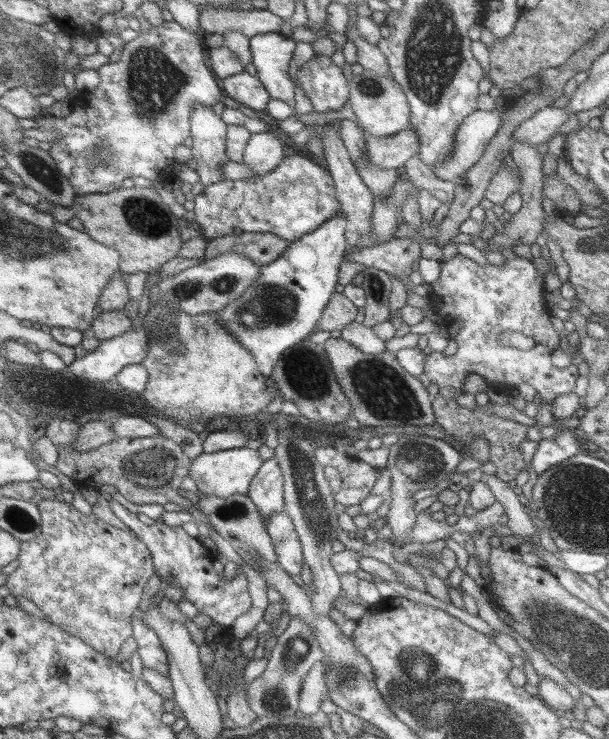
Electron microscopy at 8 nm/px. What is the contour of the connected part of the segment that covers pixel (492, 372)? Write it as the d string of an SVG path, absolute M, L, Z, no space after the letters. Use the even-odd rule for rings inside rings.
M457 253L457 256L448 262L442 261L439 279L431 284L430 306L432 310L439 312L444 319L443 324L460 323L461 327L457 334L450 339L456 340L458 349L450 356L442 352L431 352L424 357L424 374L428 376L431 383L436 383L438 390L441 388L452 388L452 390L463 391L464 382L470 374L482 376L489 386L495 386L506 393L520 387L522 383L534 388L534 391L546 403L548 409L554 399L562 394L568 394L575 388L576 379L579 377L578 367L570 363L568 366L559 367L552 361L552 353L555 348L563 344L560 333L552 325L552 314L544 299L544 277L548 267L545 263L516 257L506 259L500 265L478 265L472 259ZM503 332L519 332L524 336L534 339L536 346L528 350L518 350L514 347L506 348L499 343L499 336Z

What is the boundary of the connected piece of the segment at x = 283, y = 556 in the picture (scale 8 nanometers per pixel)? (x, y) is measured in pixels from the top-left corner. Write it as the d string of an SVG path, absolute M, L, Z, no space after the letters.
M284 510L275 512L265 525L278 564L292 576L305 577L302 548L290 516Z

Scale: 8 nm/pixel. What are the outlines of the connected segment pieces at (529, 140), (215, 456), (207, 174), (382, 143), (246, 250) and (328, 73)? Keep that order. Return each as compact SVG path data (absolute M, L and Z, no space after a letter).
M552 106L541 108L514 129L513 143L521 142L537 147L538 144L554 137L560 126L568 120L569 115L570 112L563 108Z
M240 447L233 450L222 450L210 454L200 454L191 460L188 474L196 484L196 490L208 496L230 498L235 494L247 494L248 486L260 467L262 458L256 449Z
M198 107L192 111L190 117L191 127L189 136L192 138L191 147L193 159L197 162L196 171L200 176L200 181L204 186L210 186L222 180L220 167L227 161L226 158L226 137L228 125L222 117L216 115L212 107Z
M407 127L392 136L378 138L365 132L367 159L383 169L398 169L418 154L420 141L417 132Z
M232 233L209 239L204 260L216 258L225 252L237 252L261 267L274 262L288 245L288 241L270 233L242 233L240 235Z
M315 55L300 66L296 78L312 103L314 114L336 112L349 102L349 80L331 58Z

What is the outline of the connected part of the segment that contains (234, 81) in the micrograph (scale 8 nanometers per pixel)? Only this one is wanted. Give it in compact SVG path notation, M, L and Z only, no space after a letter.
M244 70L241 74L233 74L219 81L224 94L239 102L240 105L252 108L260 114L265 113L266 104L271 96L258 77Z

